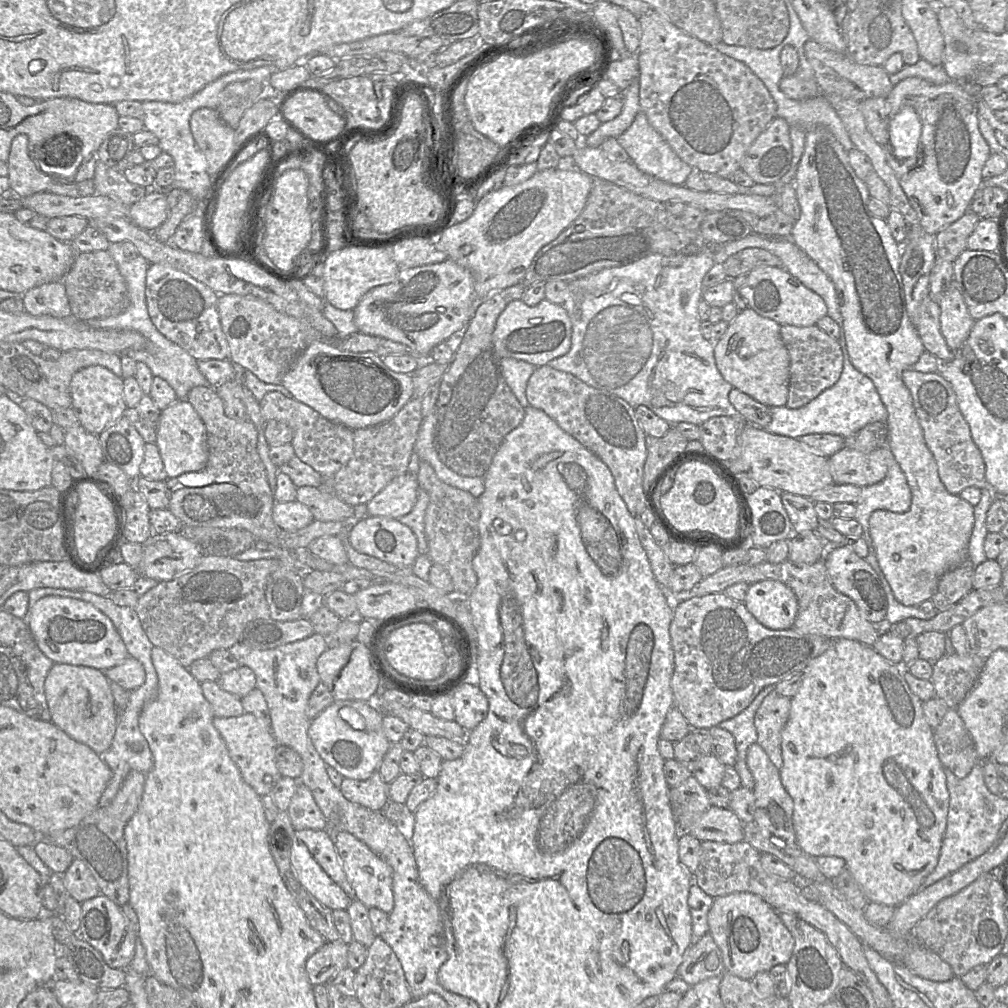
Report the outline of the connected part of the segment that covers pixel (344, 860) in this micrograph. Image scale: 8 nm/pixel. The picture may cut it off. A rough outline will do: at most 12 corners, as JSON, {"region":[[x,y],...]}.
{"region":[[352,833],[333,837],[368,909],[394,907],[391,867]]}

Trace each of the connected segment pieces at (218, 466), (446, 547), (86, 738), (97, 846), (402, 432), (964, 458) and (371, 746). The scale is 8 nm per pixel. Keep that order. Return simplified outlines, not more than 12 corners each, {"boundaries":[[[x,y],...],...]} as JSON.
{"boundaries":[[[215,387],[186,400],[205,425],[201,471],[165,481],[182,526],[283,529],[258,428],[228,417]],[[419,461],[427,554],[456,595],[477,585],[479,500]],[[54,663],[54,725],[98,755],[117,708],[104,672]],[[145,774],[47,837],[82,861],[119,907],[129,901],[124,829]],[[412,397],[390,420],[353,430],[330,479],[367,504],[408,465],[424,417]],[[903,371],[947,491],[987,487],[951,384]],[[335,700],[308,734],[326,764],[366,780],[391,745],[374,701]]]}

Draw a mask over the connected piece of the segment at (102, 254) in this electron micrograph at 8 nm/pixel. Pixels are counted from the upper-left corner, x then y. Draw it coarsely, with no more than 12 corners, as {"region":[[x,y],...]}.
{"region":[[108,250],[77,253],[62,282],[71,316],[117,316],[129,306]]}

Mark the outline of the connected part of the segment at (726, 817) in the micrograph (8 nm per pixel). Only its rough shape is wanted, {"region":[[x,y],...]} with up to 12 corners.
{"region":[[711,805],[686,831],[699,841],[737,843],[743,823]]}

